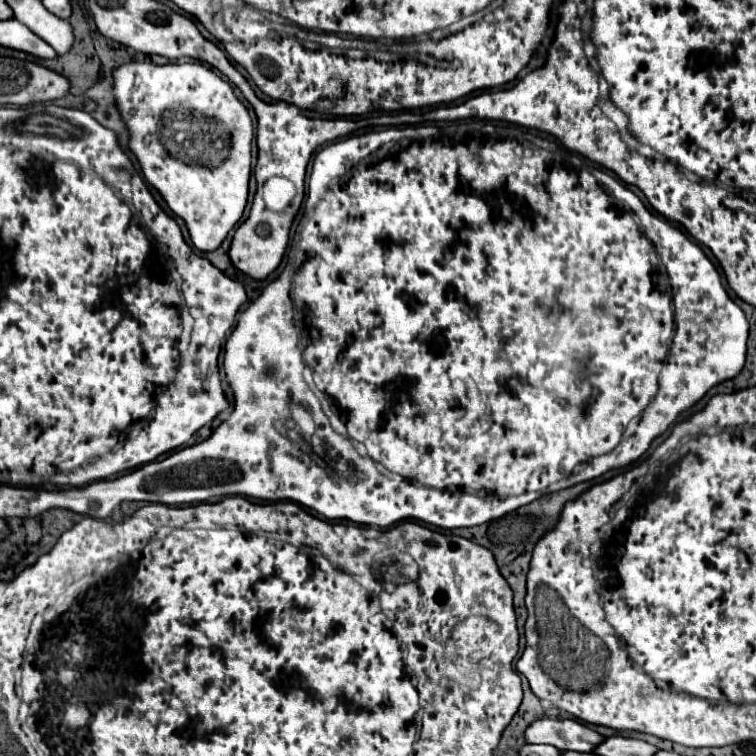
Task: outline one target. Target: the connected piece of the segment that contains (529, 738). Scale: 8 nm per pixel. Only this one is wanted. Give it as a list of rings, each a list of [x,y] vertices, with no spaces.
[[[540,718],[524,730],[524,740],[528,744],[550,744],[558,750],[592,752],[600,740],[604,740],[596,730],[576,722],[576,720],[550,720]]]

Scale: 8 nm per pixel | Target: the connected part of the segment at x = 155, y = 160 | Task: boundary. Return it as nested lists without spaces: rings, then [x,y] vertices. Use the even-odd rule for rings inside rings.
[[[128,62],[128,64],[122,64],[122,66],[116,66],[112,70],[112,78],[114,78],[114,84],[112,84],[112,94],[114,94],[114,100],[116,100],[116,108],[120,112],[120,118],[124,120],[126,128],[128,128],[128,148],[134,152],[134,156],[138,158],[140,162],[140,168],[142,168],[142,174],[146,178],[146,182],[150,186],[154,186],[166,206],[184,220],[186,228],[188,228],[188,234],[190,234],[190,240],[192,244],[200,250],[200,252],[212,252],[216,250],[224,238],[228,236],[228,232],[238,224],[238,220],[242,218],[242,212],[246,208],[246,200],[248,200],[248,182],[250,182],[250,172],[252,172],[252,154],[250,154],[250,144],[252,144],[252,138],[254,138],[254,128],[252,128],[252,118],[246,110],[246,106],[236,98],[232,86],[222,80],[218,74],[214,74],[210,68],[198,64],[198,62],[184,62],[184,64],[152,64],[152,62]]]

